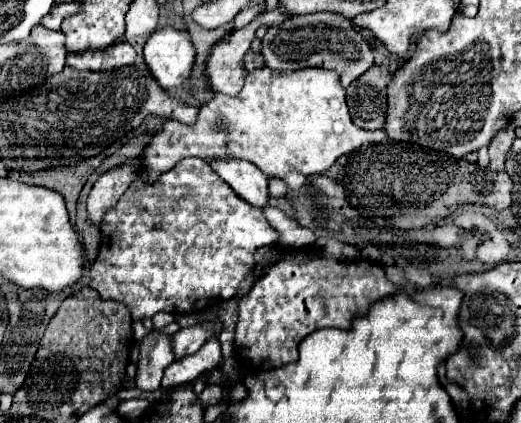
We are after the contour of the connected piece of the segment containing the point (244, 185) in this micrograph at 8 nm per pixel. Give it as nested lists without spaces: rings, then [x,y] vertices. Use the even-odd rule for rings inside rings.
[[[216,159],[210,165],[240,199],[260,209],[268,205],[268,177],[256,165],[238,159]]]

